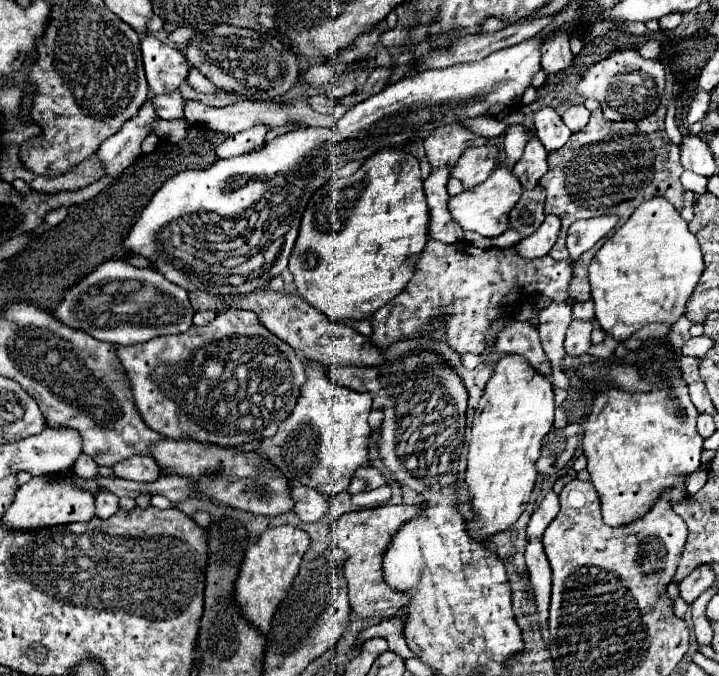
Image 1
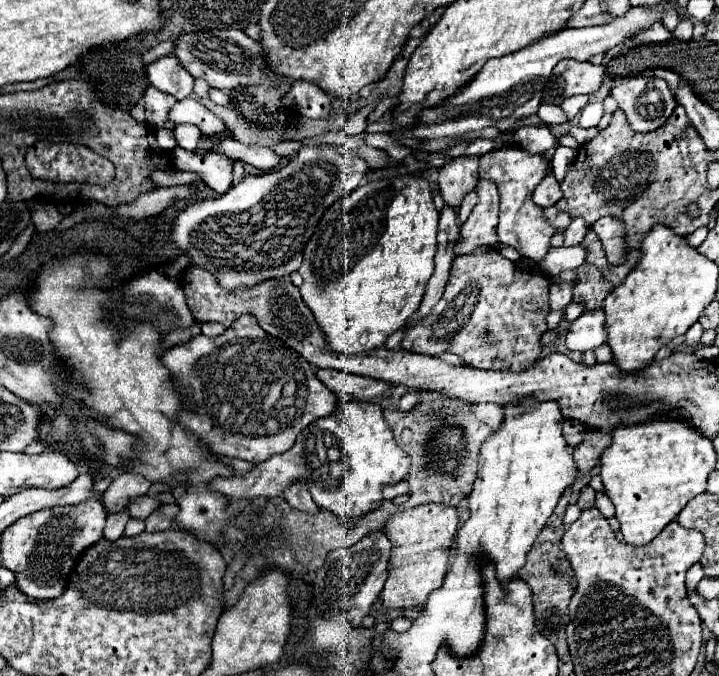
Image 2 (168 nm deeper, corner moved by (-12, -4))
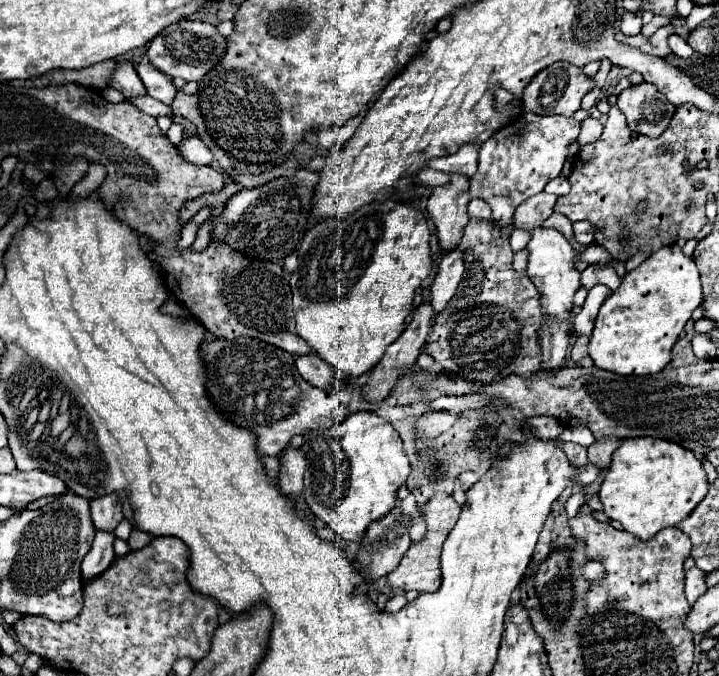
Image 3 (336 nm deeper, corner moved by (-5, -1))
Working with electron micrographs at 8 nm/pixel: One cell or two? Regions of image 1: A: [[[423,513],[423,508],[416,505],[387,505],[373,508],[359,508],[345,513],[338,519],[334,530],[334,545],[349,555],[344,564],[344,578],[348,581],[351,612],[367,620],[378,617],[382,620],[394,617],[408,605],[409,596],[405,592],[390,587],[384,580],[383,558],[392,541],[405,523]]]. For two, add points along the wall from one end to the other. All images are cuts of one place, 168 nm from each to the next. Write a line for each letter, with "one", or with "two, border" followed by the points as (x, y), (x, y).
A: one

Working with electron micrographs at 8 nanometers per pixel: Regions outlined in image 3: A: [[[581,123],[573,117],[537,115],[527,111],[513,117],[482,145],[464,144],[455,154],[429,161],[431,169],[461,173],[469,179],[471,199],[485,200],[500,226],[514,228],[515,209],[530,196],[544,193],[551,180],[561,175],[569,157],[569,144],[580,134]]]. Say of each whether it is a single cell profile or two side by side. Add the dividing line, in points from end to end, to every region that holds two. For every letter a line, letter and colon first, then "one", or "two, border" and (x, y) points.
A: two, border (480, 145), (477, 150), (477, 171), (469, 179)

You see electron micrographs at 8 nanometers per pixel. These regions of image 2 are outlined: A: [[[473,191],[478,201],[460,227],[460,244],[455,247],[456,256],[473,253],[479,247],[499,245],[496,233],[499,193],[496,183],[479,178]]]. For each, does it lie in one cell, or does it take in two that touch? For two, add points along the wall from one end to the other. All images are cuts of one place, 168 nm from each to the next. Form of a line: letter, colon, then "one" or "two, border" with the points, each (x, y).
A: one

